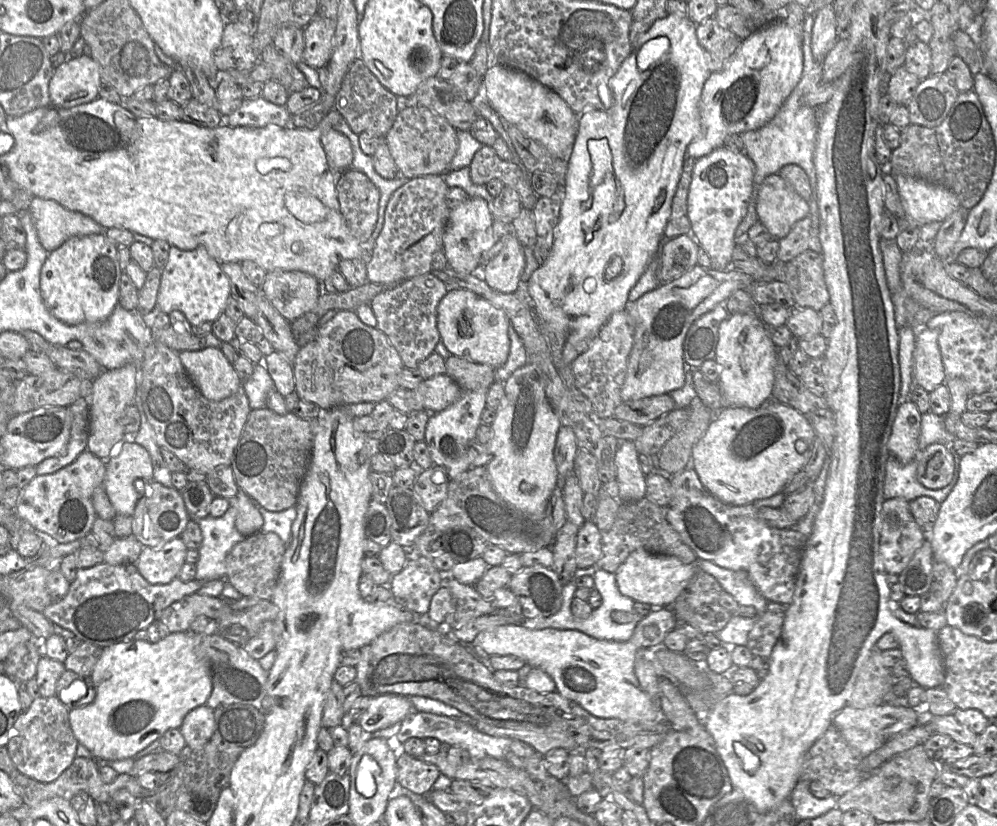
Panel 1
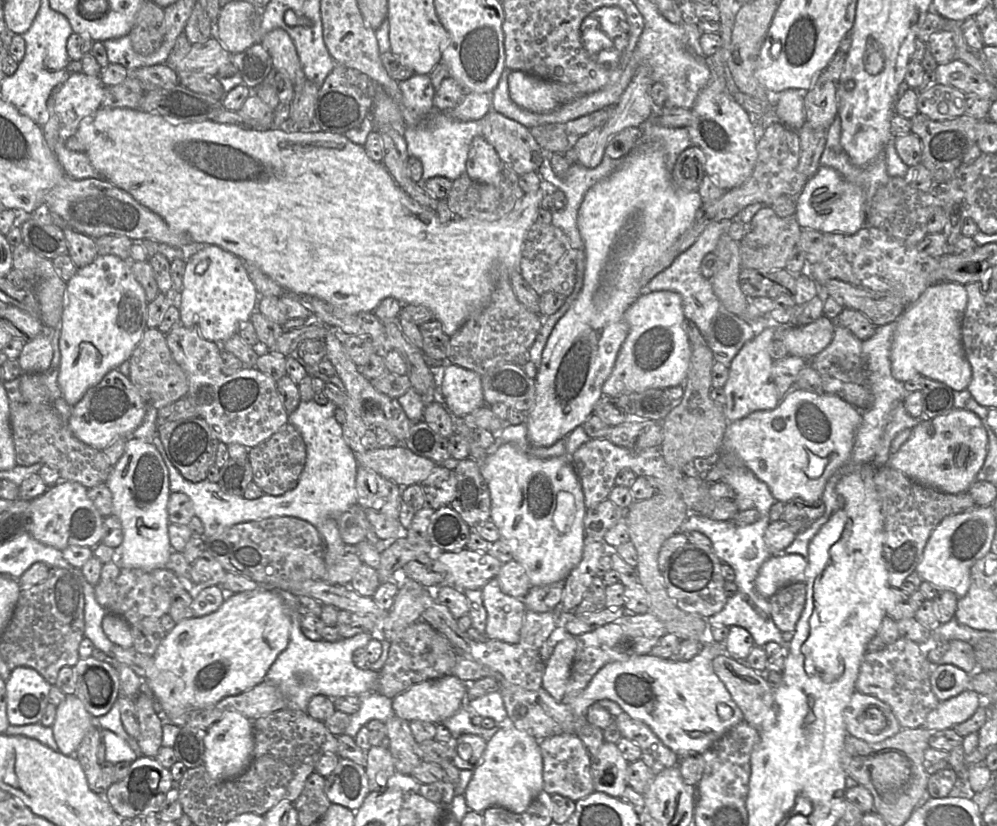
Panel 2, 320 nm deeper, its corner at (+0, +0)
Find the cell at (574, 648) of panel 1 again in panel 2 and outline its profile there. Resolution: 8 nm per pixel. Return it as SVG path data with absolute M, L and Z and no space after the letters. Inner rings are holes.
M701 652L690 661L675 661L648 655L627 661L606 664L592 678L587 687L577 695L565 695L562 703L569 704L579 716L585 716L589 707L601 700L617 703L632 718L646 723L658 738L679 757L702 754L728 730L743 720L743 713L733 701L729 691L715 674L711 656Z

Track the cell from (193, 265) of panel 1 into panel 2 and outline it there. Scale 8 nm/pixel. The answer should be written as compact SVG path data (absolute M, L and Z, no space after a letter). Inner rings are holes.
M208 245L191 254L186 261L183 287L176 296L180 313L179 323L196 331L205 340L224 342L236 335L244 323L249 322L252 313L257 310L259 296L255 284L243 265L243 260L218 246Z

